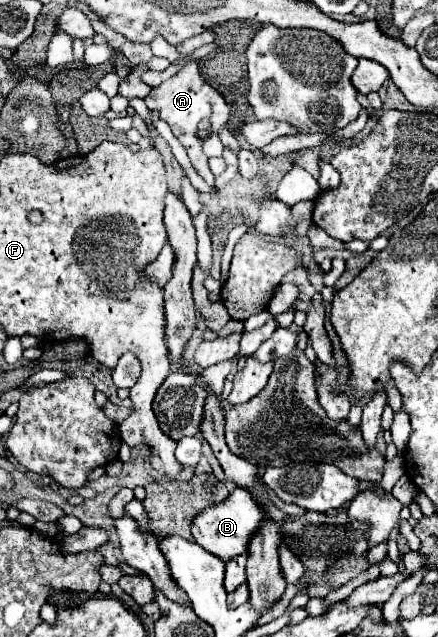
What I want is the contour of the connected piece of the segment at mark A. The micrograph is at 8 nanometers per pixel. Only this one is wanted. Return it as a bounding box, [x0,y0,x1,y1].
[146,61,230,183]

